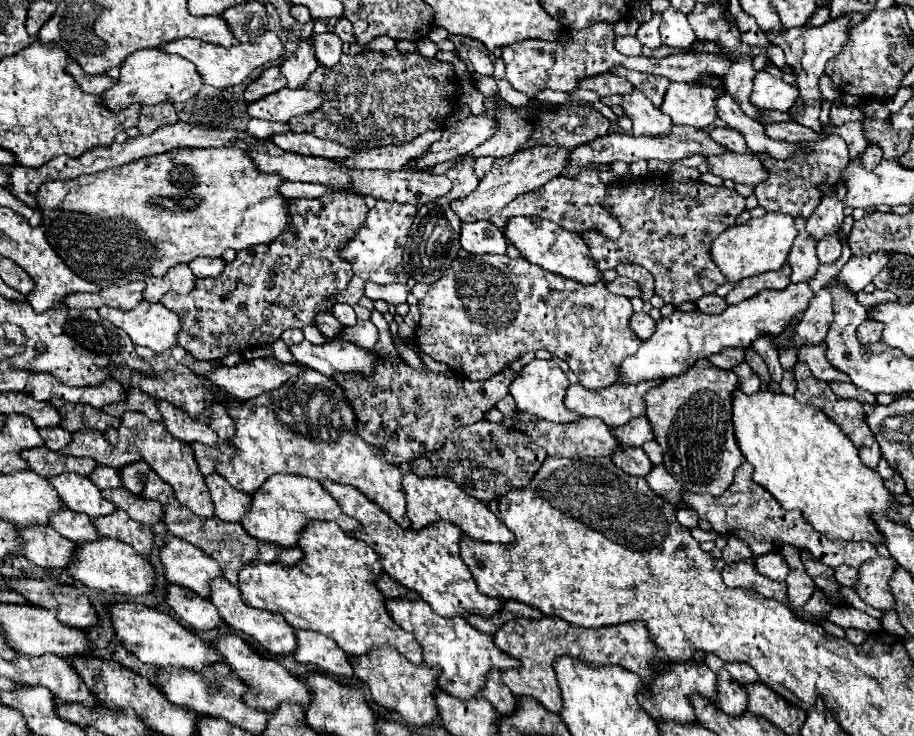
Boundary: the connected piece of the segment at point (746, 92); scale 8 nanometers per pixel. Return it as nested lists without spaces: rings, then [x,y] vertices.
[[[742,54],[738,60],[734,60],[734,64],[730,66],[730,70],[724,74],[722,82],[726,92],[738,102],[738,106],[742,108],[742,112],[746,116],[750,116],[756,122],[762,124],[772,124],[772,122],[764,122],[762,120],[762,108],[754,108],[750,104],[750,94],[752,94],[752,80],[754,80],[756,72],[752,70],[752,58],[748,54]]]

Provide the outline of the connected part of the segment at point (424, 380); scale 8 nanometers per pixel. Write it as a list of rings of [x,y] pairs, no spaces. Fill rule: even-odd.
[[[378,358],[378,366],[372,376],[364,378],[364,376],[352,376],[352,374],[336,374],[334,380],[344,388],[350,404],[354,406],[354,412],[358,418],[358,434],[368,444],[380,448],[388,462],[406,464],[412,458],[418,458],[432,450],[438,450],[446,442],[448,434],[454,432],[456,428],[482,420],[482,416],[490,408],[494,408],[498,400],[502,400],[508,394],[508,388],[514,378],[516,378],[516,372],[506,368],[504,372],[500,372],[488,380],[472,382],[472,380],[456,378],[456,374],[450,374],[450,370],[442,372],[442,374],[434,374],[430,370],[416,372],[414,368],[410,368],[404,362],[396,364],[396,362],[388,362],[384,358]]]

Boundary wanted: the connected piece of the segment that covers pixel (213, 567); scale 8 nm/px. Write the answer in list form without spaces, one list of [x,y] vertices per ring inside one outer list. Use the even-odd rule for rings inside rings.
[[[176,536],[168,538],[164,550],[160,552],[160,560],[170,584],[184,586],[204,598],[208,598],[208,584],[216,576],[222,576],[216,560]]]

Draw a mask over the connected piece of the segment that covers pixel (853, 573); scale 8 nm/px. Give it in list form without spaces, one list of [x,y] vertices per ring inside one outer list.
[[[838,566],[834,570],[834,574],[836,574],[836,580],[840,586],[854,586],[858,580],[858,570],[850,568],[850,566]]]

